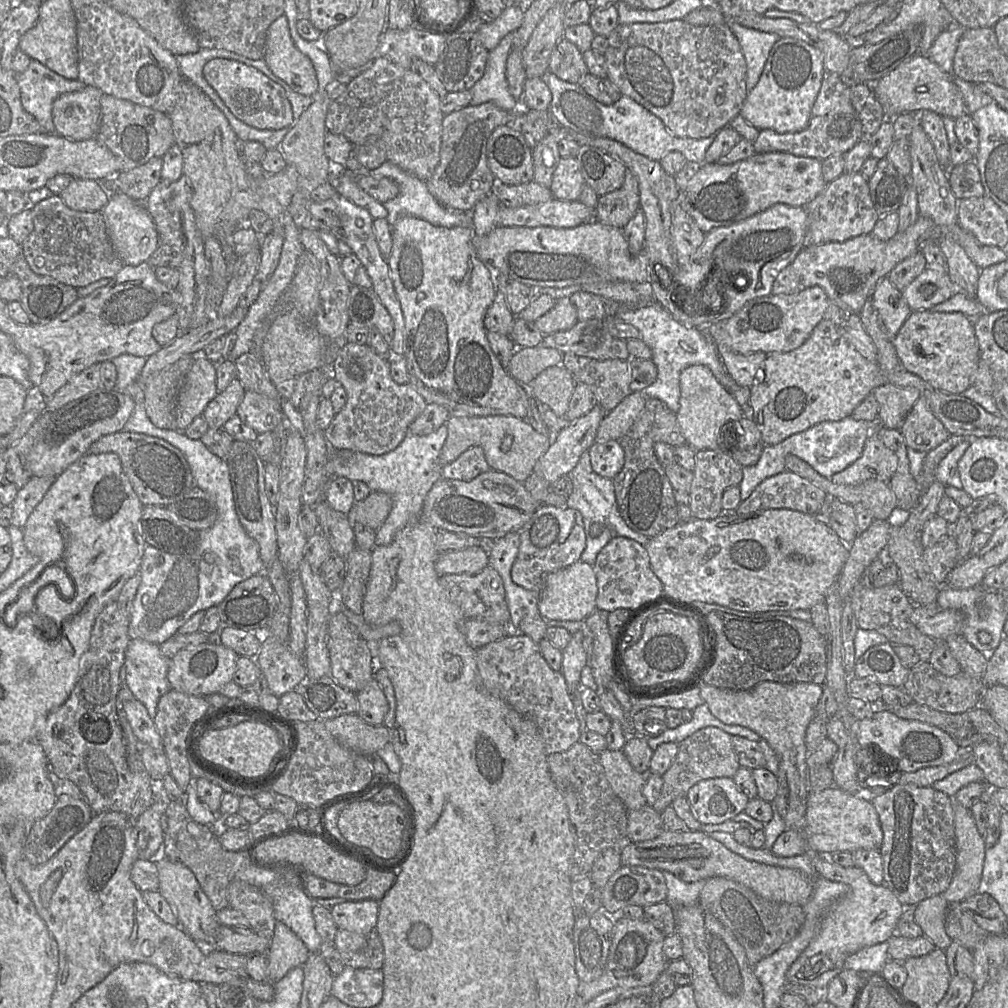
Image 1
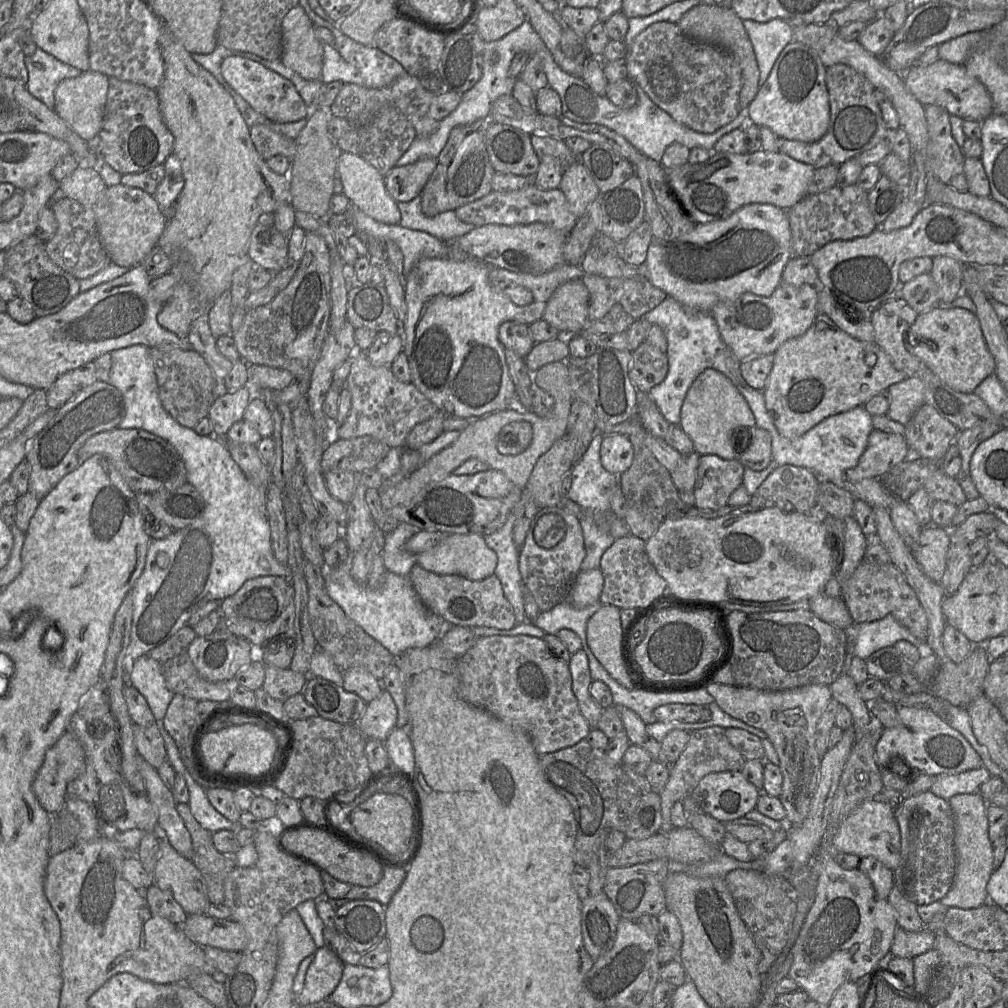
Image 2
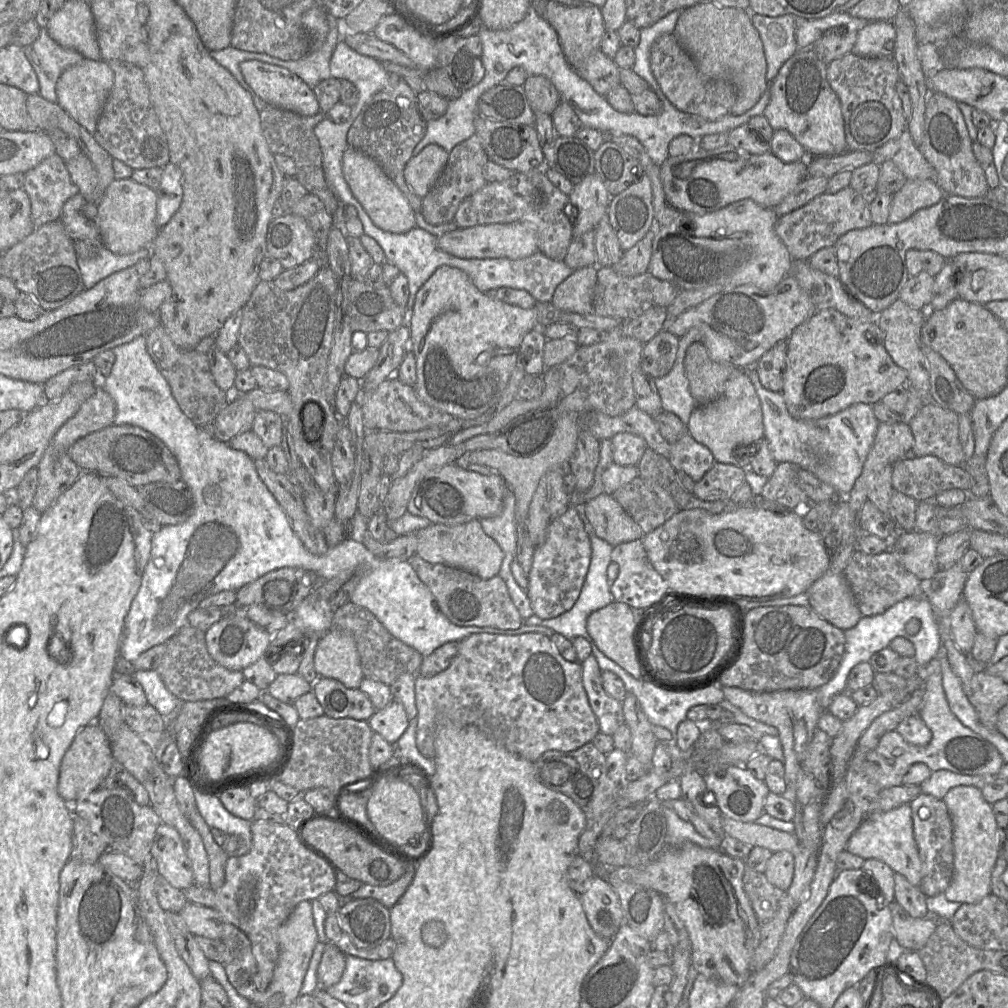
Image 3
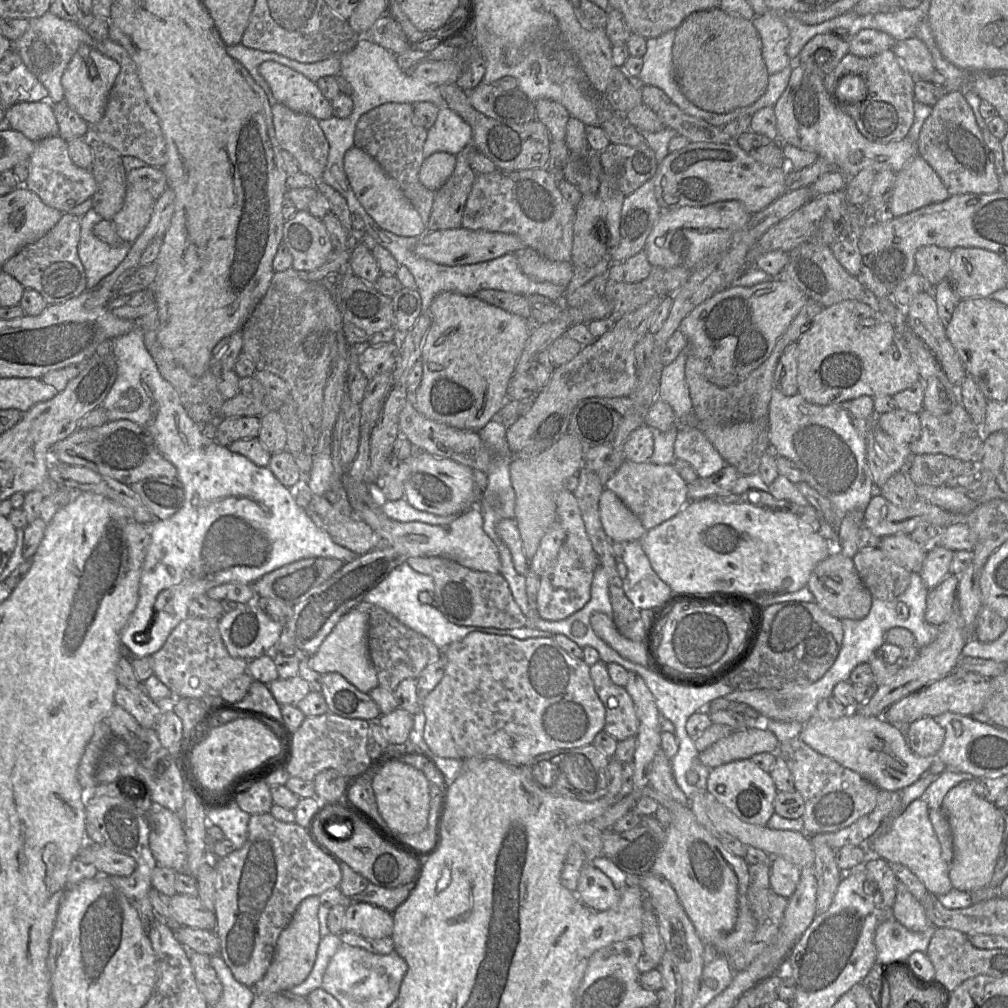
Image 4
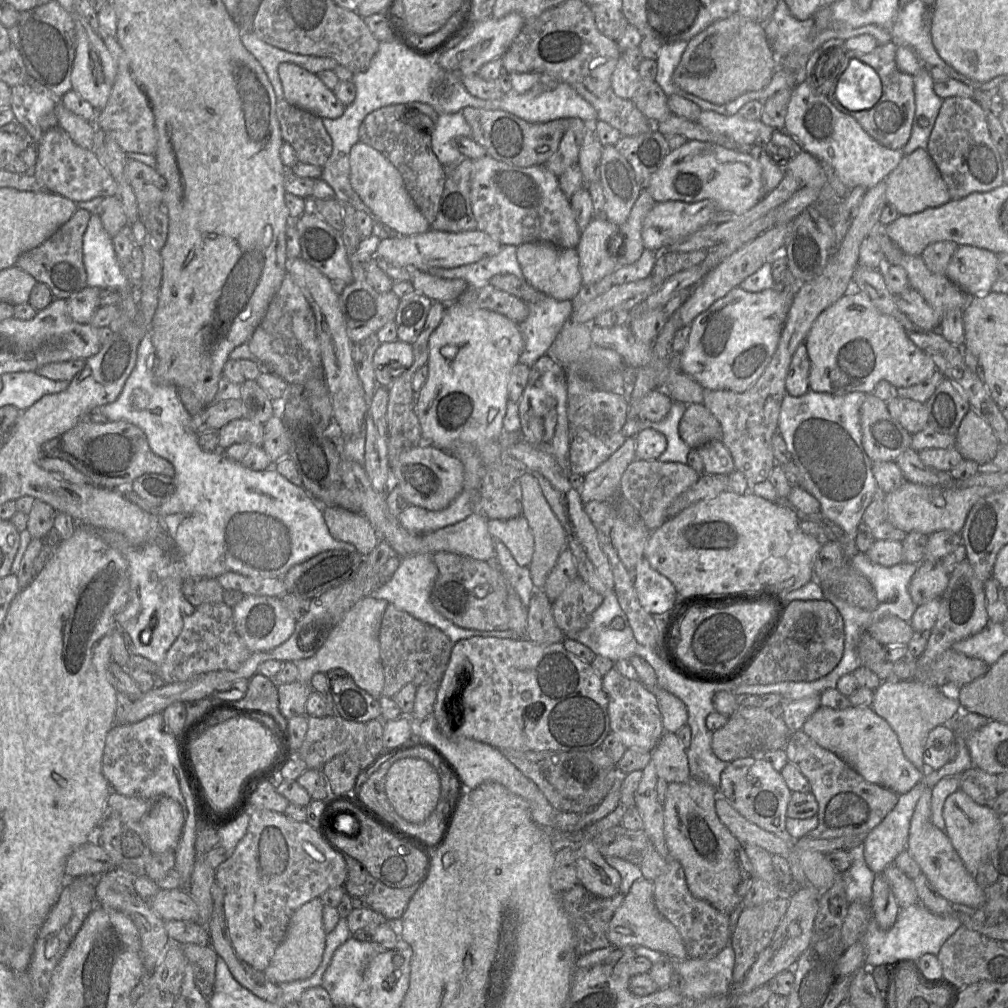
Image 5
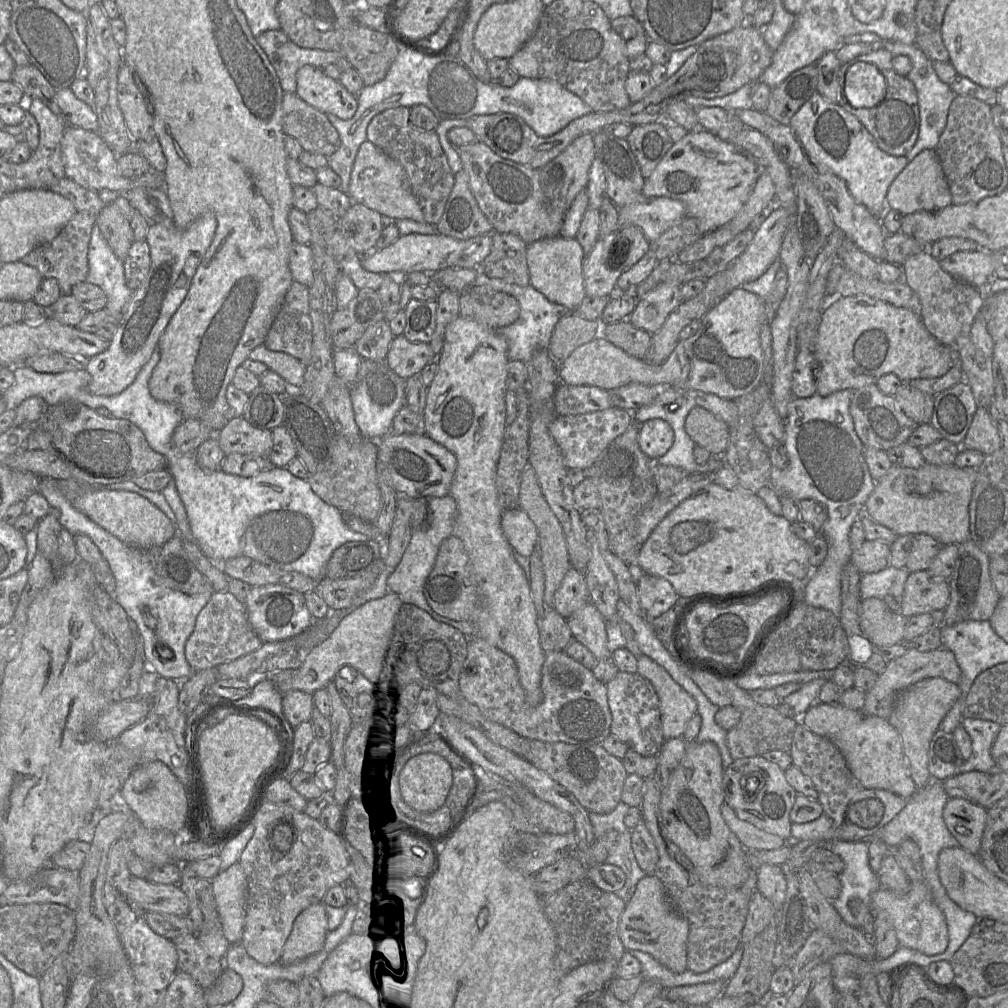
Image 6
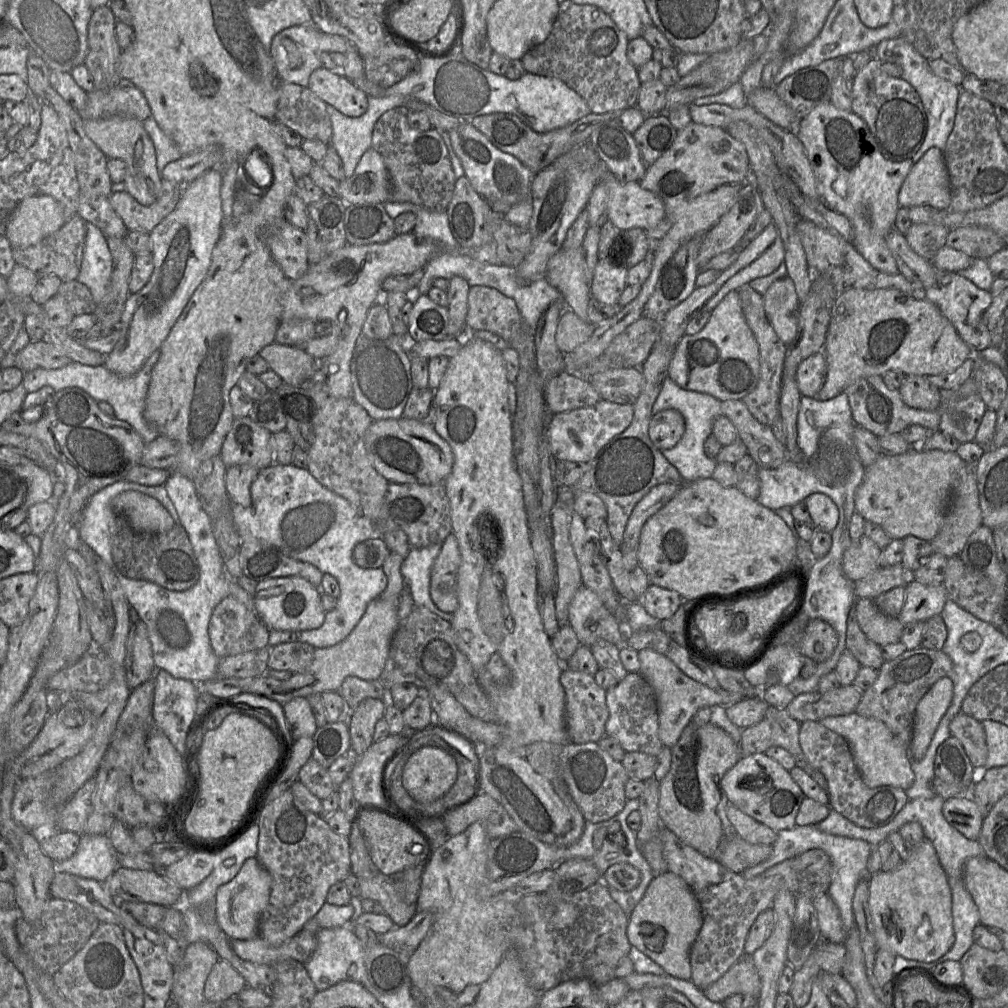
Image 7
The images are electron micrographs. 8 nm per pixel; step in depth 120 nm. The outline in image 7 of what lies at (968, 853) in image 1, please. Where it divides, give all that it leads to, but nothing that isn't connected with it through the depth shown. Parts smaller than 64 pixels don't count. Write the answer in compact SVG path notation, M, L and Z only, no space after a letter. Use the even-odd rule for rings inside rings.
M970 795L945 800L942 807L946 821L969 840L978 840L983 815Z

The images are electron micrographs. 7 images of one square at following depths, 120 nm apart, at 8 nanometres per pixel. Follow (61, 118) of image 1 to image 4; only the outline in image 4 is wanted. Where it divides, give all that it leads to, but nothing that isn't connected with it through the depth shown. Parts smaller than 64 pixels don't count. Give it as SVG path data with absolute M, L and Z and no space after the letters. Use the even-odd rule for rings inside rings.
M87 44L78 48L65 68L61 77L64 100L90 126L101 120L119 70L120 66L117 61L105 56L96 47Z

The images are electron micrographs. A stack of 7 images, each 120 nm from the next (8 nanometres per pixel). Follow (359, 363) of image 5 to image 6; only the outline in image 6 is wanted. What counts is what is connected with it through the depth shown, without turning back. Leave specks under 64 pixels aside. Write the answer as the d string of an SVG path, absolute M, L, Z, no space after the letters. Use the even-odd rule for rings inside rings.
M384 318L370 325L356 341L354 348L361 358L383 361L394 337L388 321Z

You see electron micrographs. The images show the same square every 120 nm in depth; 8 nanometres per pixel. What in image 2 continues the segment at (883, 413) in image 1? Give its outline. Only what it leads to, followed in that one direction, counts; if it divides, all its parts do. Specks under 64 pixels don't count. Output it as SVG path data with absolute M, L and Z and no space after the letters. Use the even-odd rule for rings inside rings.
M909 376L887 390L890 401L887 416L906 426L916 411L925 403L924 382L918 376Z

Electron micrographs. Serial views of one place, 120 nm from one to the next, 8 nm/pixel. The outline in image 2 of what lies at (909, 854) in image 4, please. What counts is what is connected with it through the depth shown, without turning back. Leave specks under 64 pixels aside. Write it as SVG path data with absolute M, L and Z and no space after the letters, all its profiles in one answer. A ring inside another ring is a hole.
M866 800L861 803L840 825L832 845L835 852L854 854L860 858L875 857L892 871L901 861L900 830L894 815L894 803Z

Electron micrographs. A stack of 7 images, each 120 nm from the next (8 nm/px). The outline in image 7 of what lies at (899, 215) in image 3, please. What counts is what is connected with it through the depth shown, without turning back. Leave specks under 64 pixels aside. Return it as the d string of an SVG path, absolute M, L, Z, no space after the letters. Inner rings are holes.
M931 147L913 164L898 195L900 207L930 205L949 209L951 191L949 173L942 150Z

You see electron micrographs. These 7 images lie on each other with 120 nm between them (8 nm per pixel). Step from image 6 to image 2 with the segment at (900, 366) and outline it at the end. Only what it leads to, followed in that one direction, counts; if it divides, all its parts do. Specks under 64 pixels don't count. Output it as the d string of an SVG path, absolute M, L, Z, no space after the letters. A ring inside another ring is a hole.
M819 313L802 335L785 341L774 353L774 363L763 394L778 432L787 438L803 435L825 418L863 406L909 375L896 369L876 342L853 338Z

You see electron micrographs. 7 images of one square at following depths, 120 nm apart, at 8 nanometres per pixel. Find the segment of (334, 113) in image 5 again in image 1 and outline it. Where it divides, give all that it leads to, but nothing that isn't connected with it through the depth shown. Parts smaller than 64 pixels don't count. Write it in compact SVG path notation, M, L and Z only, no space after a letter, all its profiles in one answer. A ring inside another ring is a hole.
M214 58L204 65L203 76L230 112L245 124L261 130L294 125L292 106L285 91L258 69L237 60Z

